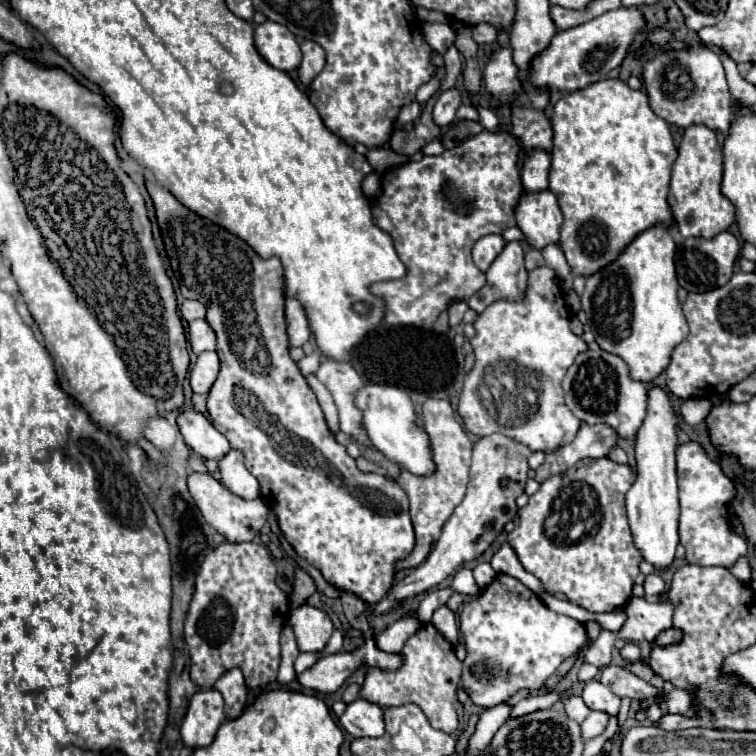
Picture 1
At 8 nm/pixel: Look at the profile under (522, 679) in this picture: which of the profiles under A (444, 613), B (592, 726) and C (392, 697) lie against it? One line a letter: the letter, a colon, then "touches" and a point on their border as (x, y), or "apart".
A: touches (458, 629)
B: apart
C: touches (460, 675)

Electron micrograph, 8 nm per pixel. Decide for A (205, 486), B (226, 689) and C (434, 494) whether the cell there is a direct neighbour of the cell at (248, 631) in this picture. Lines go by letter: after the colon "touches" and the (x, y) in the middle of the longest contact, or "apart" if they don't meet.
A: touches (238, 542)
B: touches (242, 674)
C: apart

